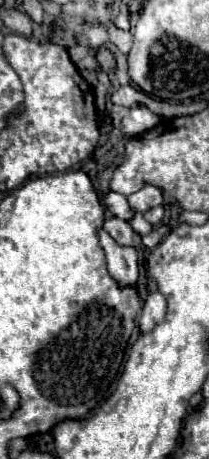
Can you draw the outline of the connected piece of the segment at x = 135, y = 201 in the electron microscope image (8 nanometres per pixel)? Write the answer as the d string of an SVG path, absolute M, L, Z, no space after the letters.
M146 184L138 192L130 194L128 202L130 202L130 208L134 212L146 212L146 210L162 204L162 192L160 192L160 188L152 186L152 184Z

